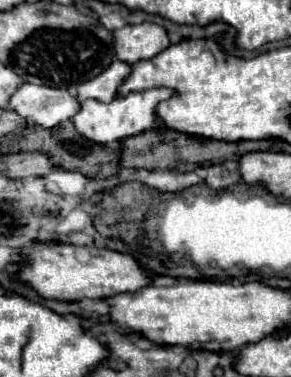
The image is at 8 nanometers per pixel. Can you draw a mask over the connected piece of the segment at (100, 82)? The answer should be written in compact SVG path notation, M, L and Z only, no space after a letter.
M113 61L103 75L97 75L95 79L89 79L87 83L77 85L77 99L97 99L101 103L111 103L115 99L117 87L123 83L123 79L129 75L129 65L123 61Z

